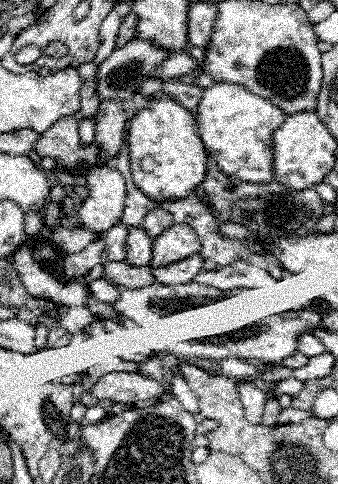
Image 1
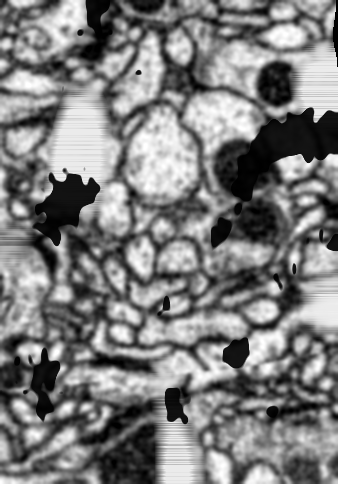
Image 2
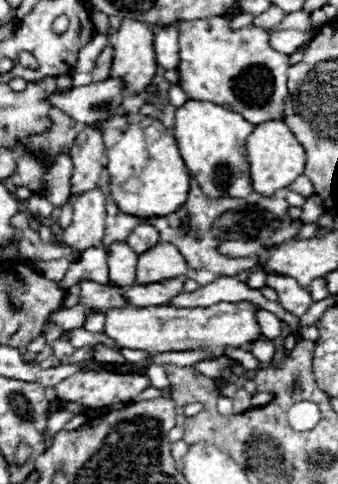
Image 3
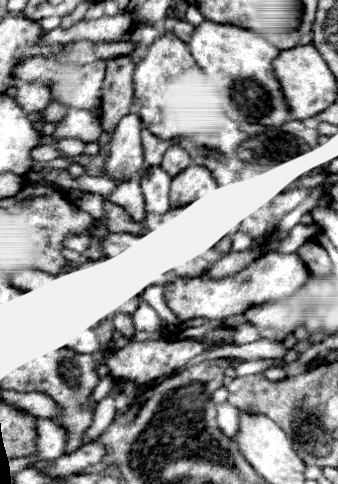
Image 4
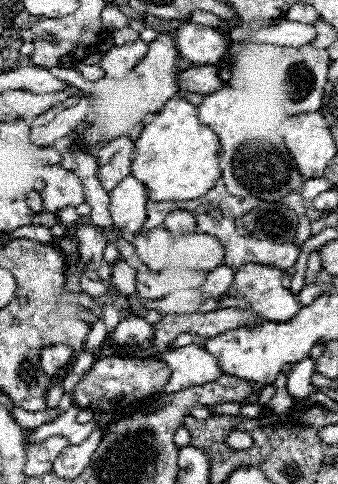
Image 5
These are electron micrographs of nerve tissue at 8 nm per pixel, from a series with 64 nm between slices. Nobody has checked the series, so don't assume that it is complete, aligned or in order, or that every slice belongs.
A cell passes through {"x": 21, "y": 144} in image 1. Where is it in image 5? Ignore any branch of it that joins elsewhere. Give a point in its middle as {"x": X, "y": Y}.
{"x": 57, "y": 125}

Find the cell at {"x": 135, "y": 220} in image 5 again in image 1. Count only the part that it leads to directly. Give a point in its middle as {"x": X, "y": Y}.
{"x": 107, "y": 189}

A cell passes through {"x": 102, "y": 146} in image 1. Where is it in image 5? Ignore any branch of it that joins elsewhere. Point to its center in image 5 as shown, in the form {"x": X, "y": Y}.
{"x": 116, "y": 157}

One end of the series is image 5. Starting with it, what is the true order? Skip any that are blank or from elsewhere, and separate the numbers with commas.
5, 2, 4, 3, 1

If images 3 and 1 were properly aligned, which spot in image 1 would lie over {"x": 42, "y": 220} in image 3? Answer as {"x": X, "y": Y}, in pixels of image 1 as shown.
{"x": 67, "y": 193}

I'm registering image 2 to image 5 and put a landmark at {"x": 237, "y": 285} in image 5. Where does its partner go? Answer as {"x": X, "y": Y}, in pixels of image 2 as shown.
{"x": 215, "y": 286}

